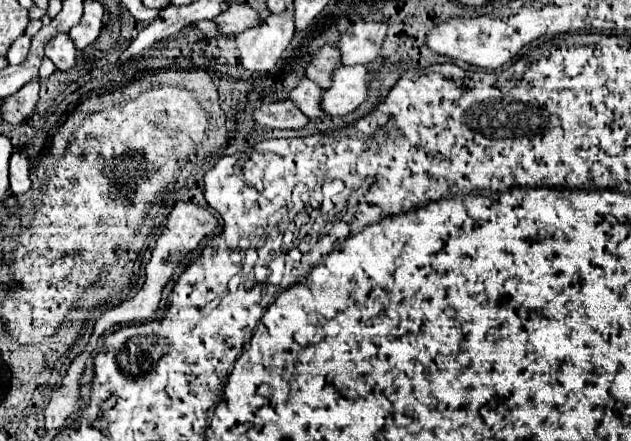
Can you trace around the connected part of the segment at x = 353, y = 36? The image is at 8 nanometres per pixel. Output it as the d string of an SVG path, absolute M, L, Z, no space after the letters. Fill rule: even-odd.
M355 21L339 37L337 47L341 51L343 65L367 65L377 59L381 43L385 39L387 25L371 21Z

